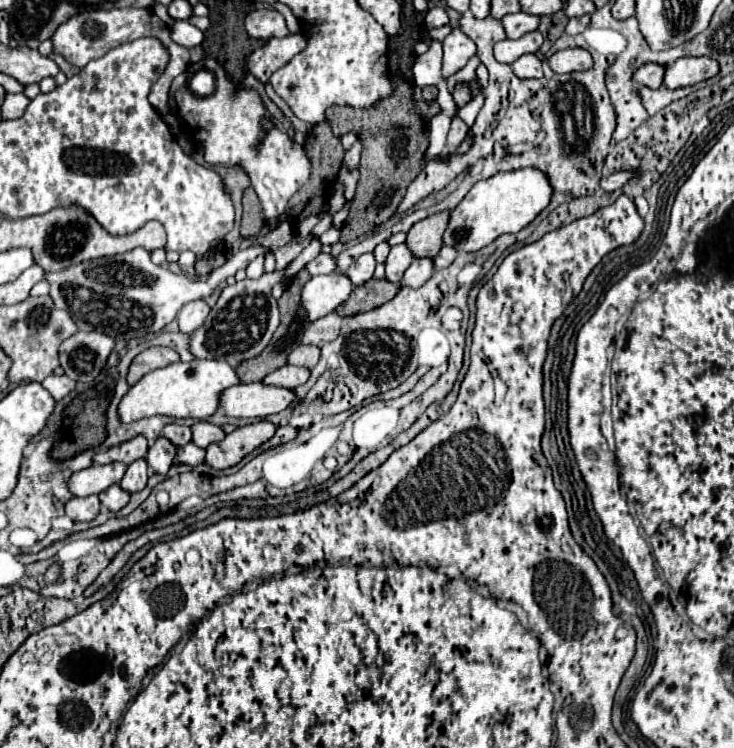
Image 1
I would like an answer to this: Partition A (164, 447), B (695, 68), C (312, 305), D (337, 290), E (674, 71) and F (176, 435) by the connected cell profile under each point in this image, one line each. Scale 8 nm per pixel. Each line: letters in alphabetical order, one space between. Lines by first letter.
A
B E
C D
F

